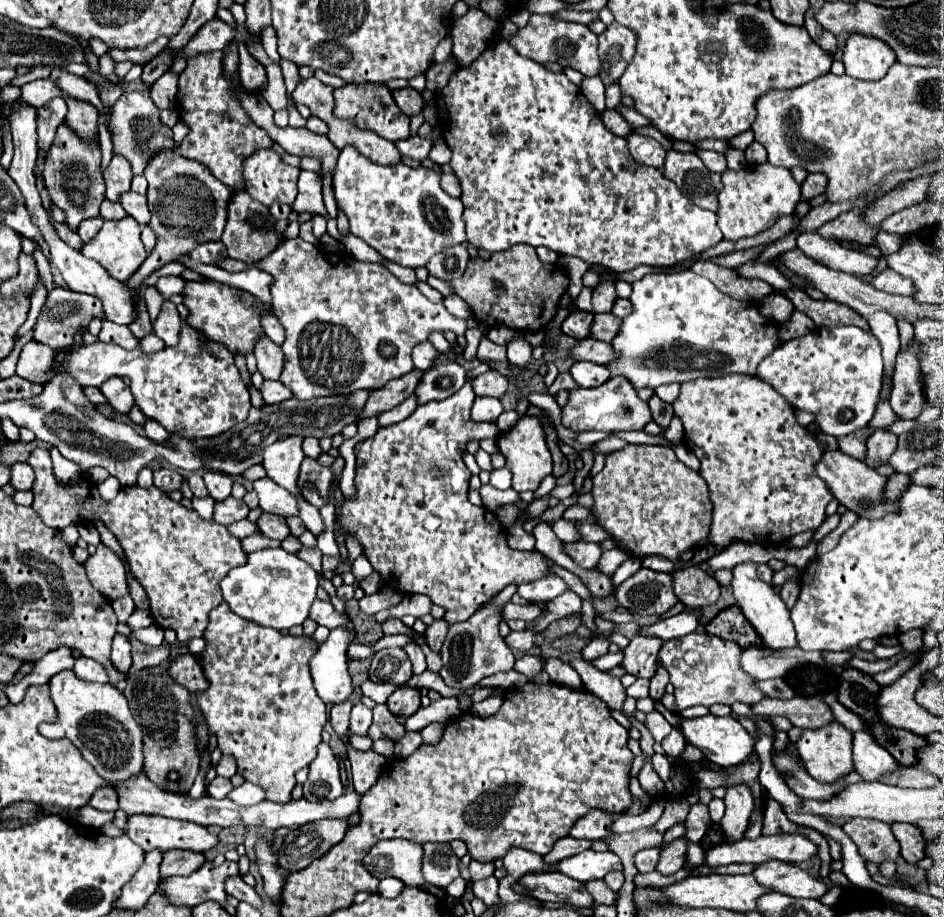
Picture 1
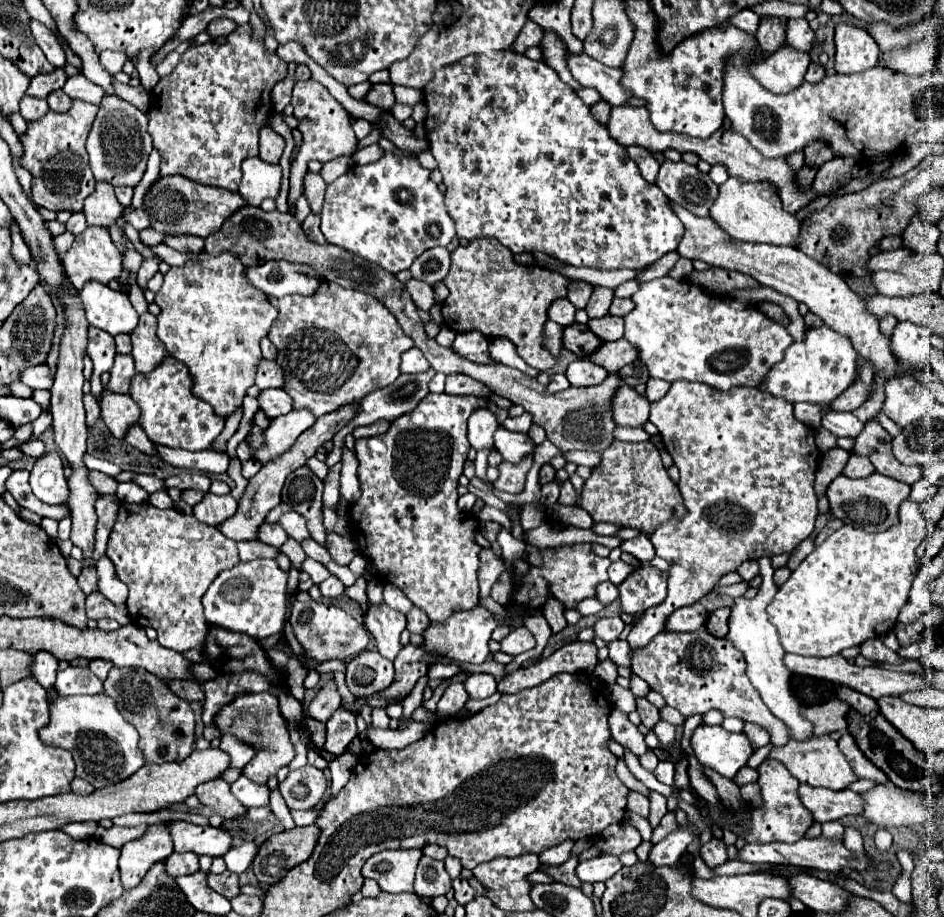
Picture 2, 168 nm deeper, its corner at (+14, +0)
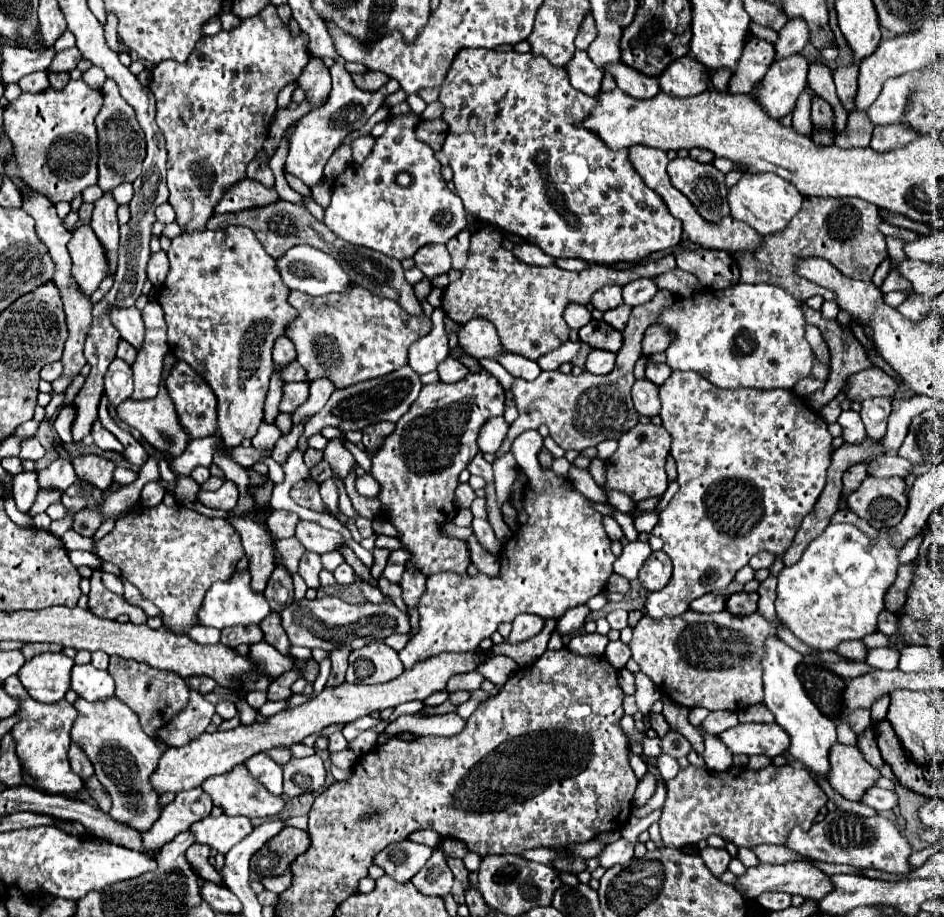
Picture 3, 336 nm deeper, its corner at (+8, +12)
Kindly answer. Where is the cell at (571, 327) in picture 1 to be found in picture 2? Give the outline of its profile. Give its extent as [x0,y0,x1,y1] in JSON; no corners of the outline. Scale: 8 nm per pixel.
[563,325,601,357]

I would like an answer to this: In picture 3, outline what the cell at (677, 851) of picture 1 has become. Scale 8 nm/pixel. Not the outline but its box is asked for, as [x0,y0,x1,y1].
[659,765,827,849]

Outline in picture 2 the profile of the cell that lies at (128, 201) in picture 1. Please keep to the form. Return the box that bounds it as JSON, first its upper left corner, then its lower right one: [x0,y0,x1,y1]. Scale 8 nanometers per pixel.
[125,209,151,231]

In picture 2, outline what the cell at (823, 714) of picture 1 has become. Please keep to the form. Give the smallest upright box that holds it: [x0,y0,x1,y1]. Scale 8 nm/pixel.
[803,697,849,735]

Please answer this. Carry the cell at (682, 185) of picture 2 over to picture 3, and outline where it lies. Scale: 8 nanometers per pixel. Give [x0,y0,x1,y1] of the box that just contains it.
[667,157,729,221]

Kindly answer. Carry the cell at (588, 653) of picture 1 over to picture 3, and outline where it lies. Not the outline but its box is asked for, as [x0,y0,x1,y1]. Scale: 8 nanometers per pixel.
[567,633,609,657]

